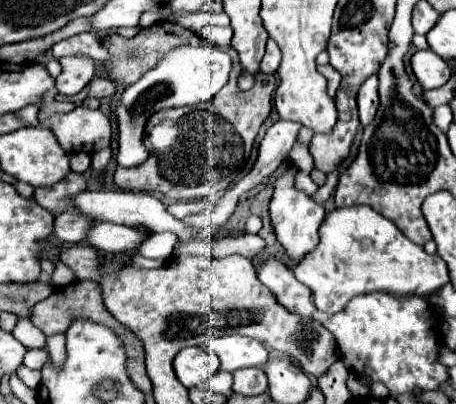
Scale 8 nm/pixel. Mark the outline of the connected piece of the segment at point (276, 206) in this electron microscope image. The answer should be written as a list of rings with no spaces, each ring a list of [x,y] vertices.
[[[290,171],[280,173],[280,177],[276,179],[276,189],[270,199],[270,217],[272,217],[276,237],[282,243],[284,253],[292,261],[298,263],[300,257],[304,257],[304,253],[310,253],[318,245],[318,241],[320,241],[318,227],[324,219],[324,207],[316,205],[306,193],[294,189],[294,173],[290,173]]]

